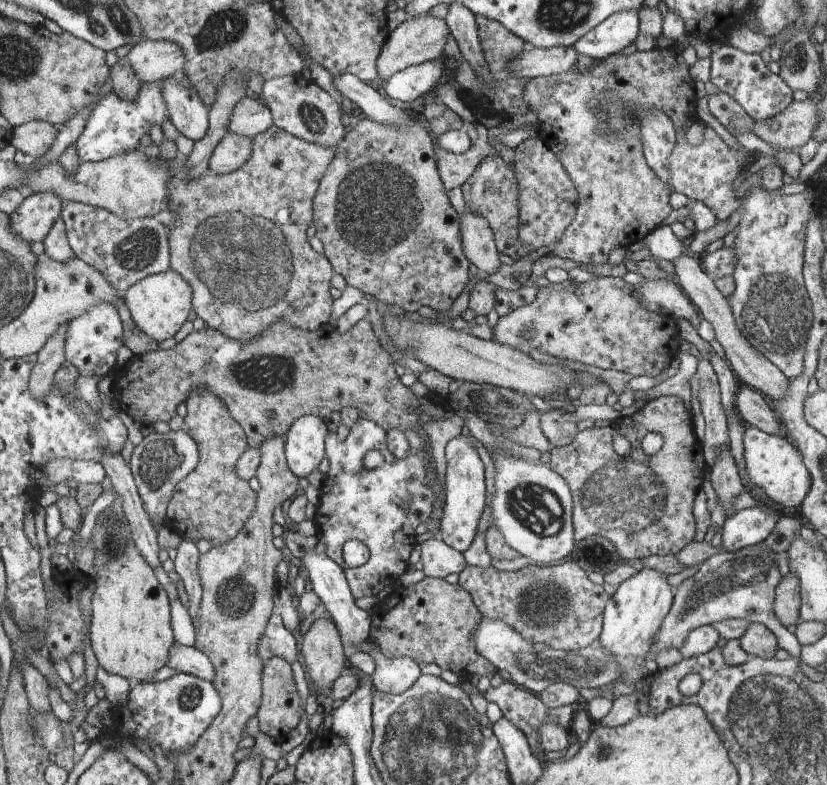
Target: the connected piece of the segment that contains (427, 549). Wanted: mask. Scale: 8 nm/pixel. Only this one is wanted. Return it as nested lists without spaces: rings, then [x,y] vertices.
[[[430,539],[423,542],[421,561],[426,577],[444,579],[448,574],[460,574],[467,562],[463,553],[448,546],[442,539]]]

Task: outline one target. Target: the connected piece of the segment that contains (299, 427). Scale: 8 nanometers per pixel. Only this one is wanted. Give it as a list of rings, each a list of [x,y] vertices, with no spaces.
[[[312,413],[298,418],[284,434],[287,463],[298,478],[308,476],[322,462],[324,438],[326,424]]]

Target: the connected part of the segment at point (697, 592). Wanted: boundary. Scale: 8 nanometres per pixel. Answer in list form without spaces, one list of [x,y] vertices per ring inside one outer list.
[[[762,542],[737,551],[724,551],[705,560],[696,574],[675,589],[674,604],[656,634],[649,658],[666,648],[679,649],[694,629],[728,619],[746,619],[765,624],[775,633],[779,648],[786,650],[790,657],[803,657],[804,660],[804,649],[796,635],[783,626],[775,613],[775,593],[782,582],[775,557],[776,553]]]

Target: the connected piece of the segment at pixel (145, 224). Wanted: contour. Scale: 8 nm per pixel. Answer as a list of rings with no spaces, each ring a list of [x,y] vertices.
[[[74,201],[63,207],[62,217],[75,256],[96,267],[120,294],[143,278],[171,268],[168,228],[155,217],[124,219],[105,208]]]

